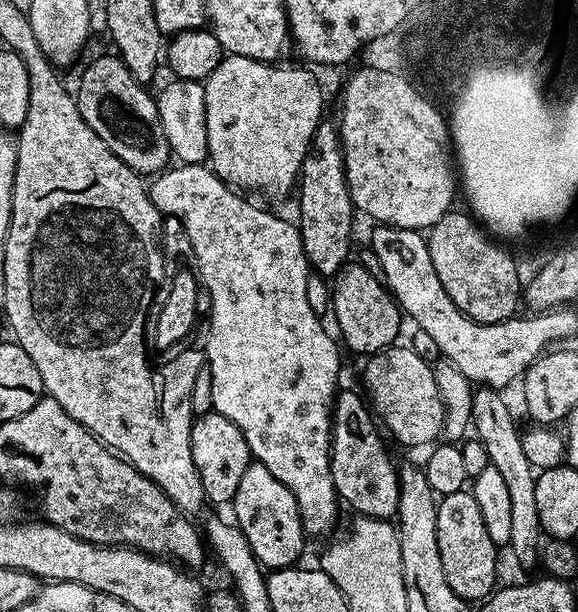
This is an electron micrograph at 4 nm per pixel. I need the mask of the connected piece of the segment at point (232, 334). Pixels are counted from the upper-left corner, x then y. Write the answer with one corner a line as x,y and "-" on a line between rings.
178,163
176,167
162,171
154,179
158,180
154,184
148,185
149,197
154,206
161,204
158,212
166,217
178,216
181,219
181,224
185,227
185,236
189,239
190,246
193,247
194,258
197,259
196,275
199,277
204,291
205,288
209,291
209,328
207,327
204,353
207,367
211,372
212,411
223,414
223,418
235,422
235,426
239,426
243,438
247,438
250,457
256,463
267,466
267,470
271,470
271,474
275,474
275,478
279,478
279,482
283,482
283,486
287,486
291,490
291,494
295,494
301,515
301,525
305,527
306,537
313,538
313,536
325,535
328,537
334,531
332,528
337,524
337,504
339,505
339,497
331,474
329,446
333,434
333,401
339,391
337,375
341,372
342,349
336,339
333,341
329,337
328,330
321,325
324,324
322,317
317,316
315,310
311,310
311,302
307,302
307,278
311,274
311,269
309,259
305,257
303,250
301,229
294,221
292,224
291,221
284,220
283,217
276,216
273,212
264,212
263,209
256,208
251,201
244,200
244,198
249,198
242,195
240,191
234,190
225,181
220,180
212,167
205,164
183,163

